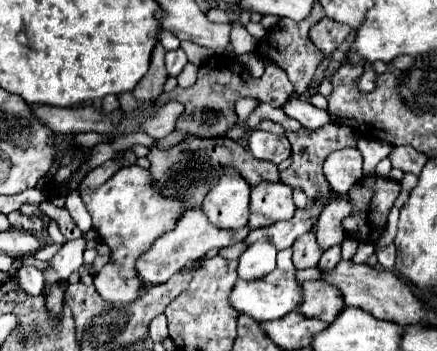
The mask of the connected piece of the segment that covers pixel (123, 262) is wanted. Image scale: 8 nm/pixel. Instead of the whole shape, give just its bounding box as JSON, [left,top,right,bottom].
[79,164,187,302]

